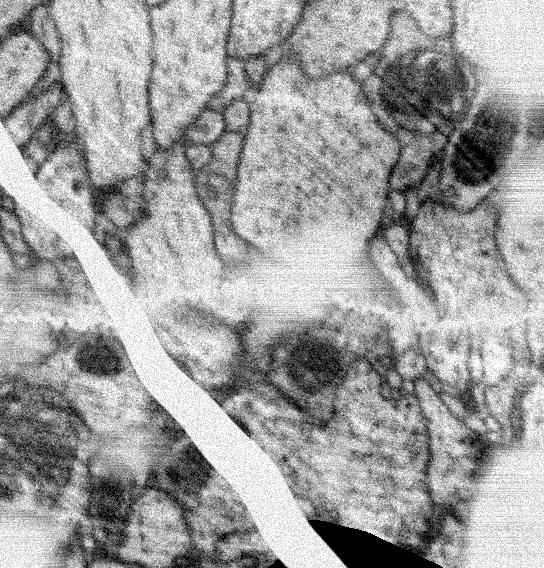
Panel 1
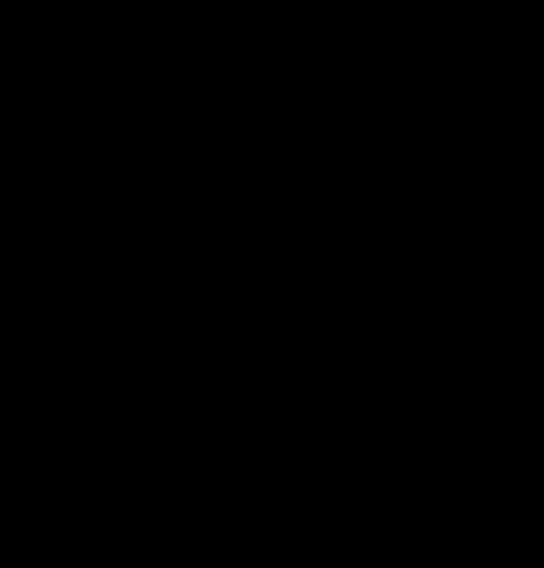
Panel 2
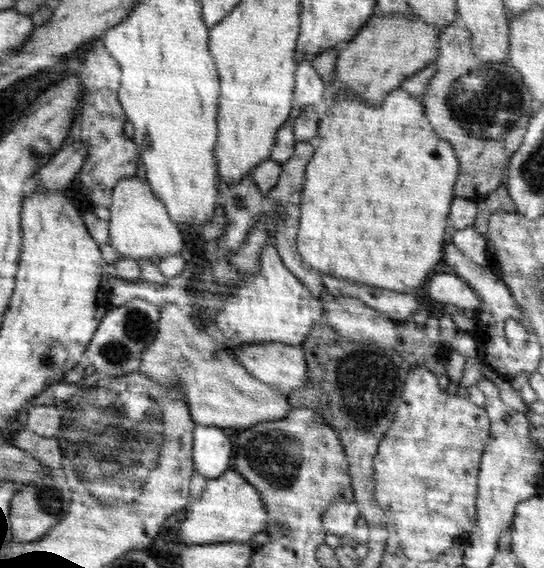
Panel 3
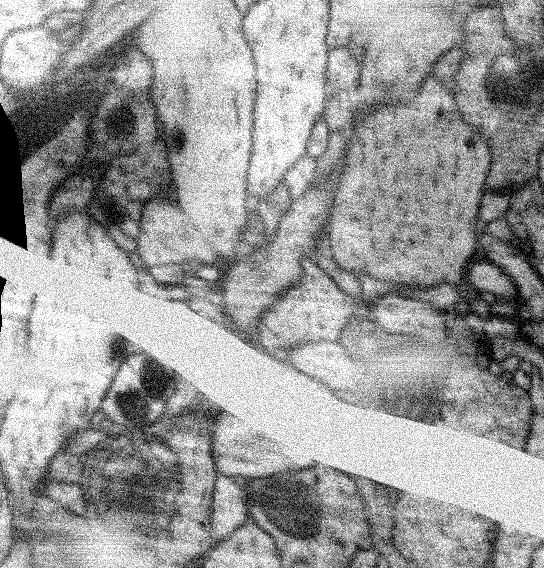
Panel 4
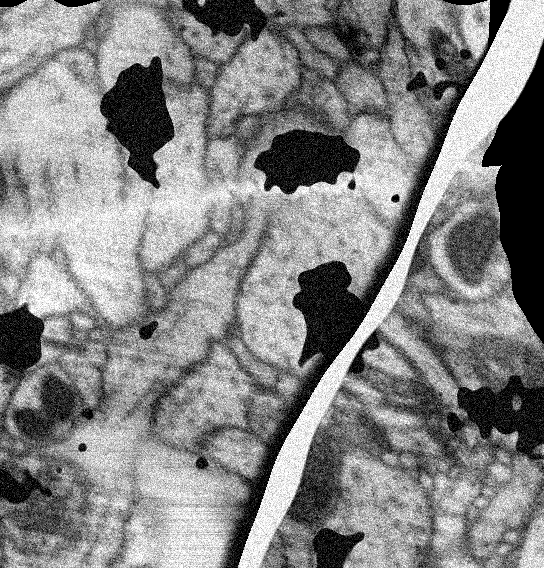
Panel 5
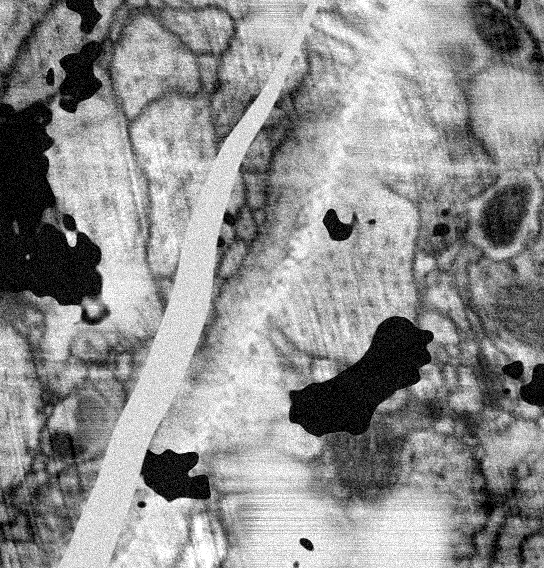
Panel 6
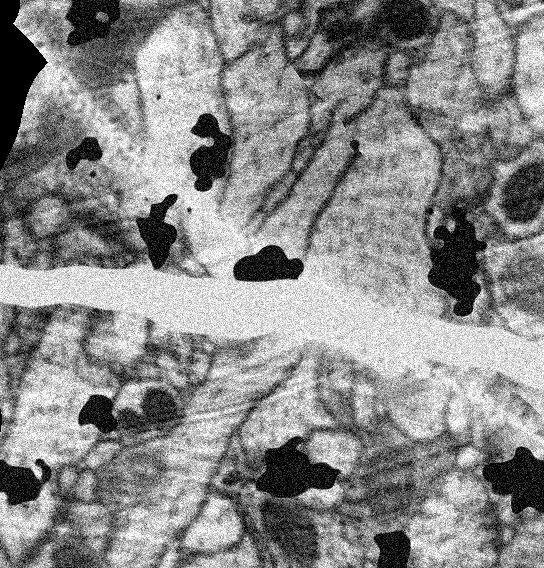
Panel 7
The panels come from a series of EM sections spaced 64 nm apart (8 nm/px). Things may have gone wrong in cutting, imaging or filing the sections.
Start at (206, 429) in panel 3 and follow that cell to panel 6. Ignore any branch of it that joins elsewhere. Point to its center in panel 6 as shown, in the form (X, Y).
(209, 545)

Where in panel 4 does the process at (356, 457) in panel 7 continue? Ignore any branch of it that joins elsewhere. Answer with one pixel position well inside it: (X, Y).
(327, 361)

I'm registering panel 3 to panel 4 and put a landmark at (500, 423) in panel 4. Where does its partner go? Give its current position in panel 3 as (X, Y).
(455, 443)

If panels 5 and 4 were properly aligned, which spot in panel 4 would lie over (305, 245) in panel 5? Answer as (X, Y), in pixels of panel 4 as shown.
(394, 160)

